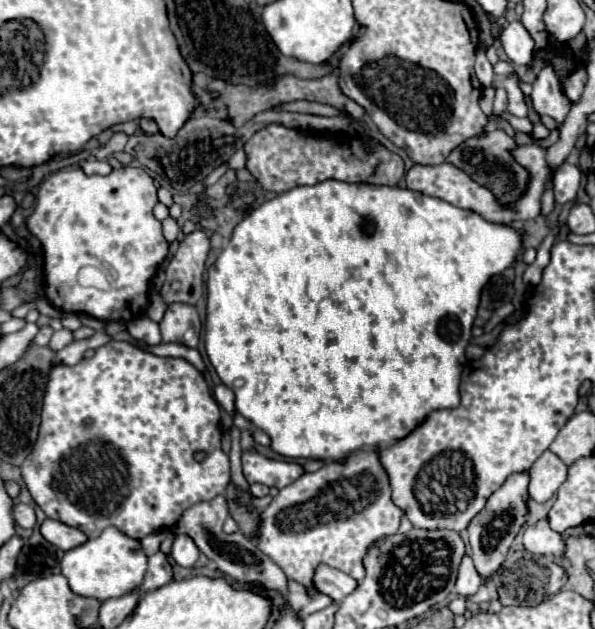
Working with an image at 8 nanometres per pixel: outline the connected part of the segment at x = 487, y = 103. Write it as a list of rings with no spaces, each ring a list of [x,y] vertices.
[[[487,87],[481,95],[481,109],[485,115],[491,115],[491,107],[493,107],[493,99],[495,99],[495,87]]]

